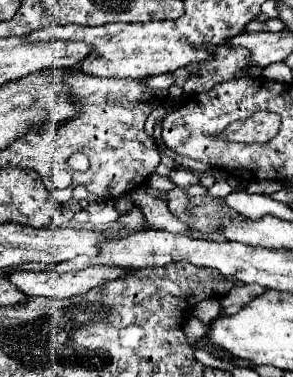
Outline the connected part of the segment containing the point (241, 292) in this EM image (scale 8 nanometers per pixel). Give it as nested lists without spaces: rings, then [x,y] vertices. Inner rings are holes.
[[[235,285],[225,297],[221,297],[223,313],[237,313],[247,301],[255,299],[255,295],[263,293],[265,289],[259,289],[259,285]]]

